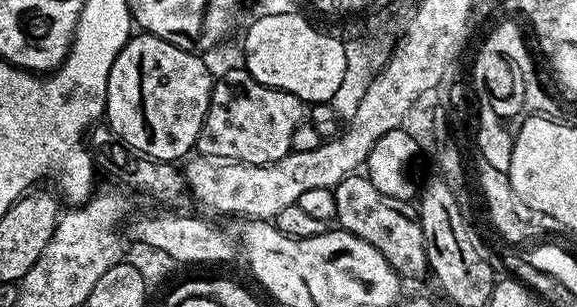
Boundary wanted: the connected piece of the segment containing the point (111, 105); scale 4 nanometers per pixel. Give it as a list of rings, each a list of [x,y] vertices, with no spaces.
[[[137,33],[128,39],[122,52],[118,52],[118,60],[114,60],[114,68],[110,68],[108,95],[104,105],[106,123],[129,151],[146,158],[155,158],[157,162],[179,163],[193,153],[208,111],[208,102],[212,98],[213,85],[213,75],[208,73],[199,53],[178,48],[153,34]]]

